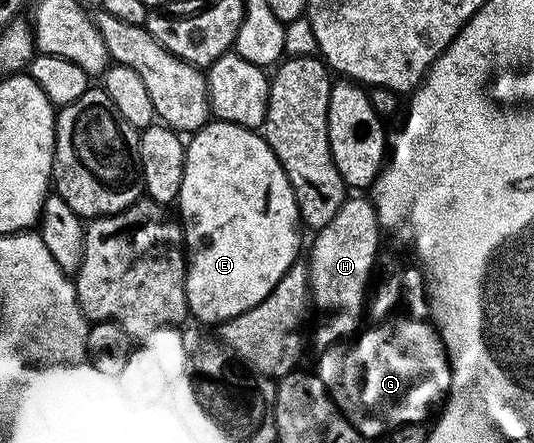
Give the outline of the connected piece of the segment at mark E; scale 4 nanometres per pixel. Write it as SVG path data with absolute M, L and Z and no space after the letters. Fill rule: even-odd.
M222 121L208 122L206 127L194 132L186 144L186 155L184 157L184 177L181 179L181 187L177 200L178 218L181 220L183 229L183 242L185 244L185 258L187 261L187 280L185 289L187 290L187 305L192 316L196 315L203 323L218 325L245 313L245 309L253 309L285 277L285 273L300 258L299 255L299 231L301 232L301 220L299 218L299 206L295 200L293 189L289 185L289 177L285 169L277 161L273 149L263 140L262 134L256 133L250 127L238 127L232 123Z

